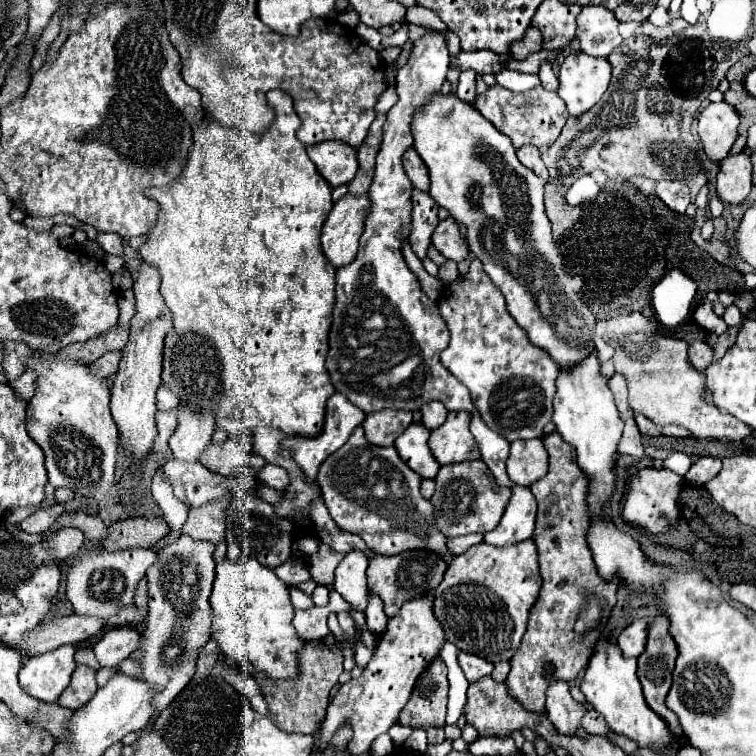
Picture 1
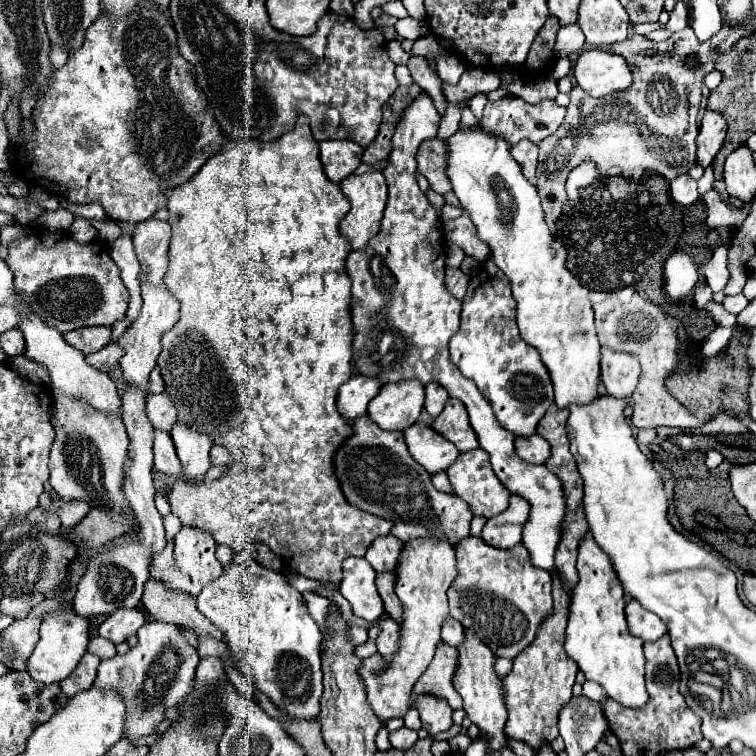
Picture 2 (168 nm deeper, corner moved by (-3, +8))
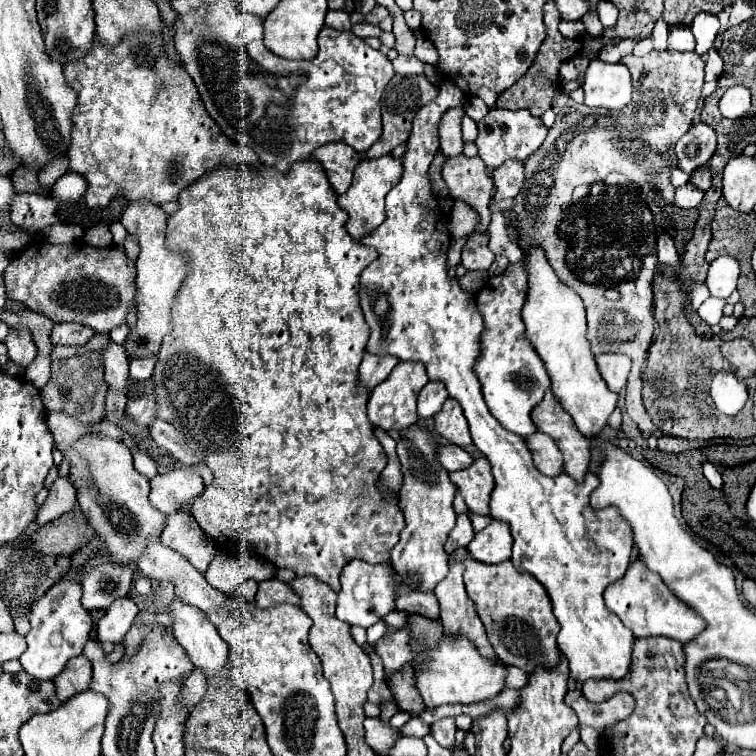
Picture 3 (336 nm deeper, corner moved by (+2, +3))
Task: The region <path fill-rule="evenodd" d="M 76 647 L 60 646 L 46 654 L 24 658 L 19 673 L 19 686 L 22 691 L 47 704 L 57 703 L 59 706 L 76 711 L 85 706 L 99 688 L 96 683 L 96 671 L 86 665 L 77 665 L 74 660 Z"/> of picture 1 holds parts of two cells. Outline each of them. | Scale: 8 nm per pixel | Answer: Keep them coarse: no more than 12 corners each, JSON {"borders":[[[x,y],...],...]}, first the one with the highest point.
{"borders":[[[76,647],[24,658],[22,691],[57,703],[76,670]],[[77,665],[57,704],[72,711],[99,688],[96,671]]]}

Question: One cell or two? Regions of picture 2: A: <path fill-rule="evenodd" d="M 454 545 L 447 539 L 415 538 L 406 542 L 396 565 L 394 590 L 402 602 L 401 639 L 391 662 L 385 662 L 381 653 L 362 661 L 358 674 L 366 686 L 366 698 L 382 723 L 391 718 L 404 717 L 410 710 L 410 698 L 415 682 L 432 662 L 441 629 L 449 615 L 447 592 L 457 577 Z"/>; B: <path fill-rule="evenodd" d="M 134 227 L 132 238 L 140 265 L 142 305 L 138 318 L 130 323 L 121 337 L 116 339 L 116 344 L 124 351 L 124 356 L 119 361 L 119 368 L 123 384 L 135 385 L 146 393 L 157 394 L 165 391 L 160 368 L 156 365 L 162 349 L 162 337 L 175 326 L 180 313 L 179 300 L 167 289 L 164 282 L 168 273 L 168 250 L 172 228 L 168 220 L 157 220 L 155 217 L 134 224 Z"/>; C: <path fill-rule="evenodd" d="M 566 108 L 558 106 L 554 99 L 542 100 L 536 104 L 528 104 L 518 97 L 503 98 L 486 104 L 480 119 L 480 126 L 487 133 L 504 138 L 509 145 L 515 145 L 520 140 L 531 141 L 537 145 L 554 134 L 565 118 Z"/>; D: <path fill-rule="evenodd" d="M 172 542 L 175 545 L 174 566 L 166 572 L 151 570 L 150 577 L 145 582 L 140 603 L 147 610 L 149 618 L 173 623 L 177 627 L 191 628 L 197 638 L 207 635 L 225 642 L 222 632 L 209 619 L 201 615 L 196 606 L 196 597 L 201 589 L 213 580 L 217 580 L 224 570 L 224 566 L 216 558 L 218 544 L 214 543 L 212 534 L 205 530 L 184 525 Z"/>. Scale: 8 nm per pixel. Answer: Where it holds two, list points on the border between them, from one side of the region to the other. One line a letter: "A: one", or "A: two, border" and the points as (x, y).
A: one
B: two, border (156, 365), (148, 374), (147, 386), (150, 392)
C: one
D: two, border (150, 577), (152, 576), (171, 588), (195, 597)

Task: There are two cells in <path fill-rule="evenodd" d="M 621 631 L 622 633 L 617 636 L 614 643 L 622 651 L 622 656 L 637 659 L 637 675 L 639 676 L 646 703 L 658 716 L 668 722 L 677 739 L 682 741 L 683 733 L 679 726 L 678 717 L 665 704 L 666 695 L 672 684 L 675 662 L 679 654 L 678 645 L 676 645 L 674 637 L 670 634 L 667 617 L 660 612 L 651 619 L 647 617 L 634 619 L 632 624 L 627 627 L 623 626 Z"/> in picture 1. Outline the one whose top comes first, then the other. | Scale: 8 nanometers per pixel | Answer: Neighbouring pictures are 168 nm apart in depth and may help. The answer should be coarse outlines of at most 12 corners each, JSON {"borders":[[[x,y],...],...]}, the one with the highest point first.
{"borders":[[[660,612],[649,619],[637,675],[648,706],[677,739],[678,717],[665,704],[678,645]],[[649,618],[622,627],[615,644],[625,658],[642,655]]]}

